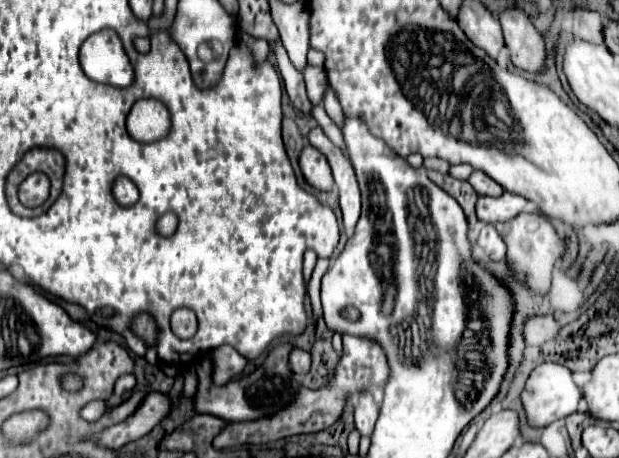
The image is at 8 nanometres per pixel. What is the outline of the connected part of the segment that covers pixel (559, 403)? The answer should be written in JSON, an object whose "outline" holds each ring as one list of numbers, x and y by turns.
{"outline":[[557,363,537,365,531,371,531,375,529,375,529,379,527,379,527,383,525,383,519,397,521,397,523,411,527,415,527,423,531,427,547,427,549,423,571,415,573,411,577,411,577,405,583,399,581,389,573,383,571,371,567,367,563,367,563,365,557,365]]}

